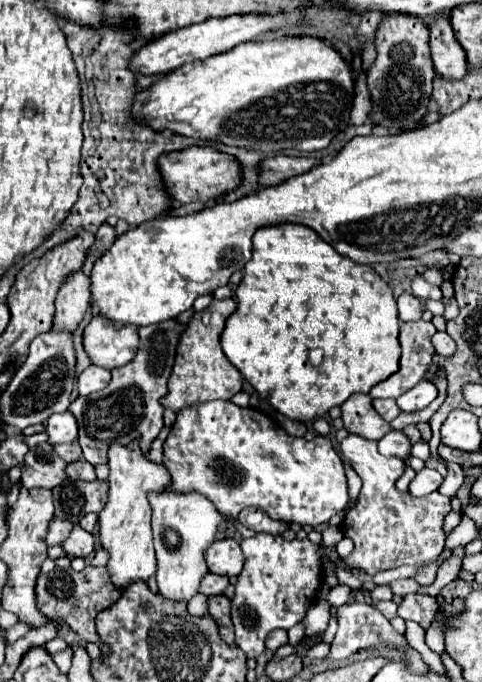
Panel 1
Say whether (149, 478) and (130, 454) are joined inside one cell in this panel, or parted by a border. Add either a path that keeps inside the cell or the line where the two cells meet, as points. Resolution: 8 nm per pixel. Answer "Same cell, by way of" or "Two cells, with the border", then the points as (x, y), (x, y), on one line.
Same cell, by way of (142, 465)

